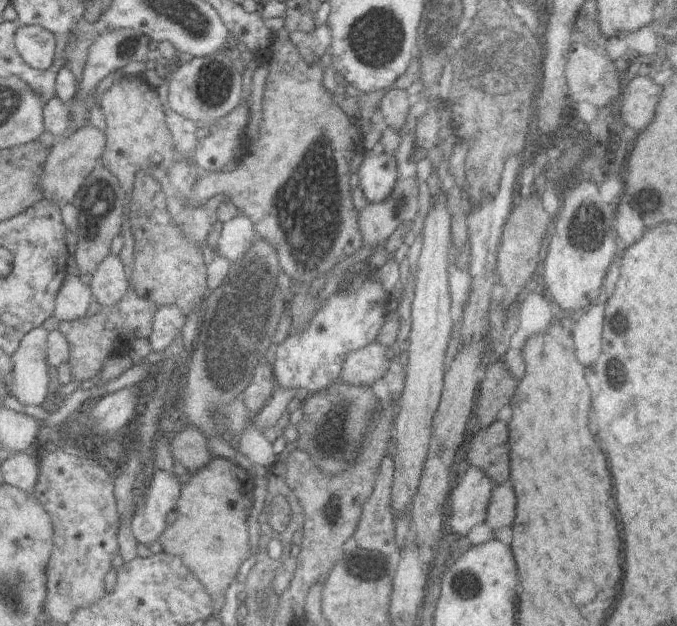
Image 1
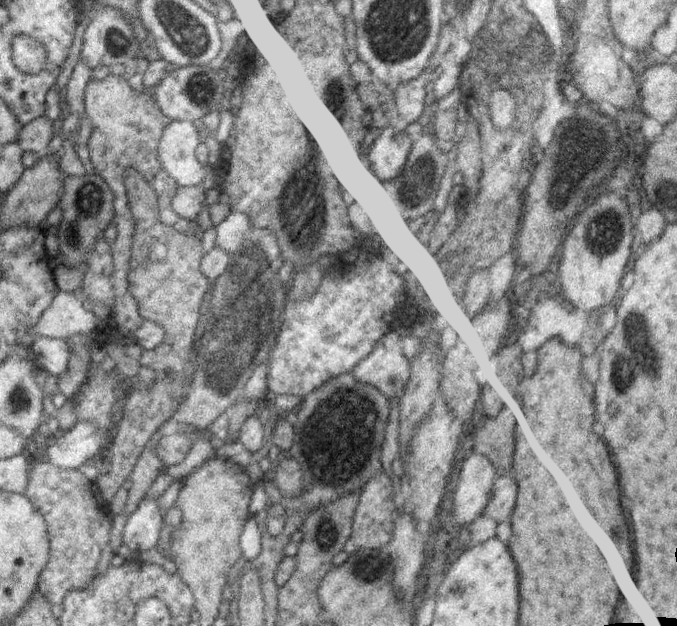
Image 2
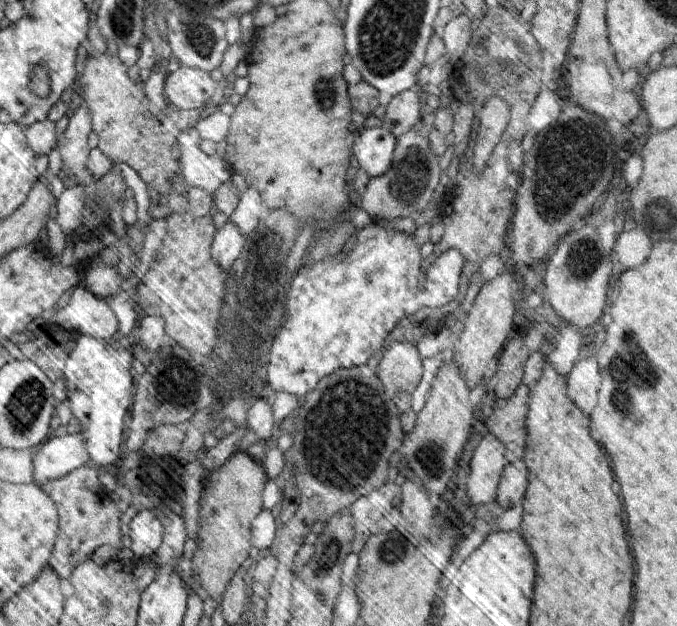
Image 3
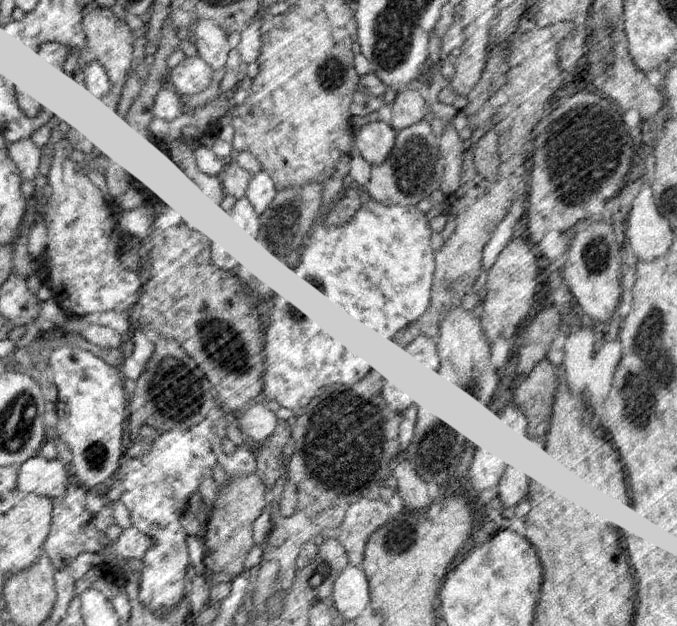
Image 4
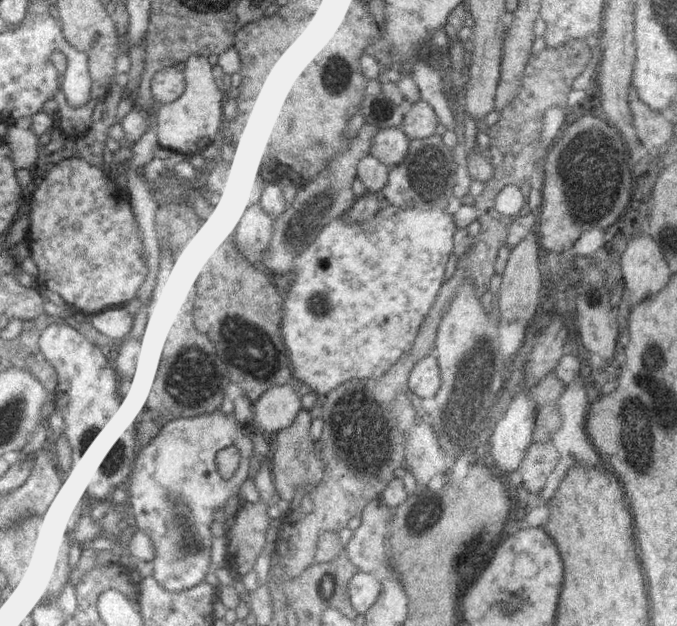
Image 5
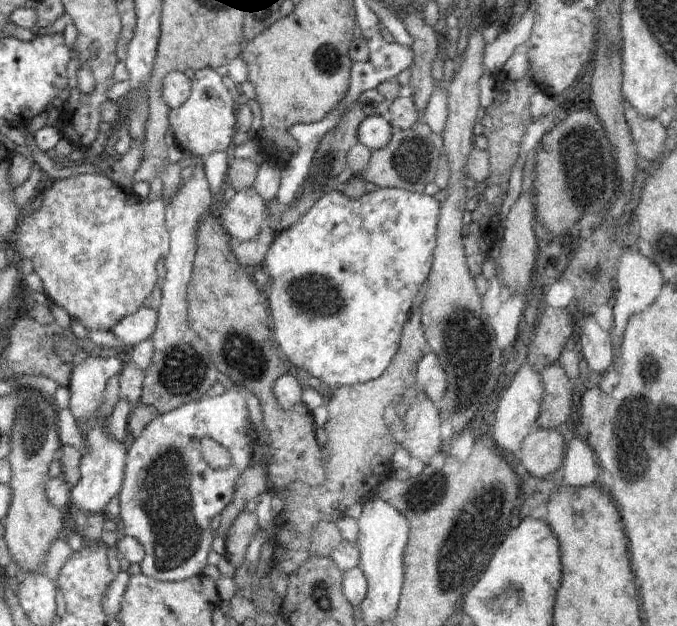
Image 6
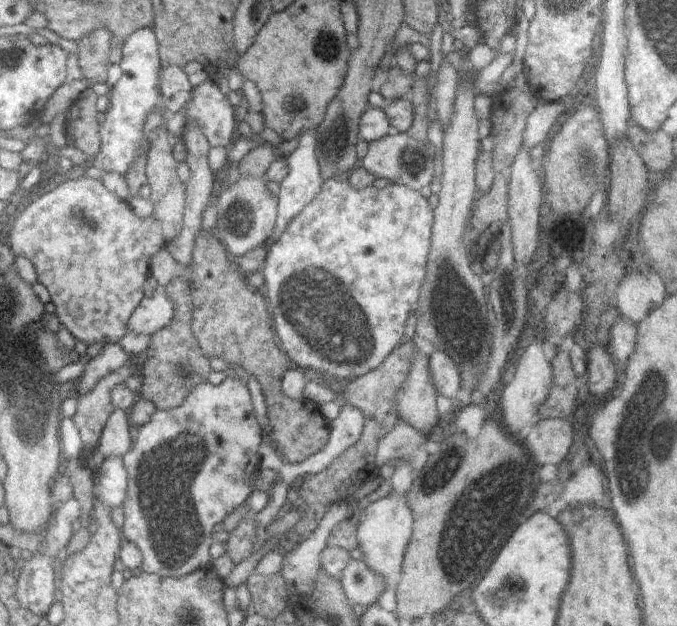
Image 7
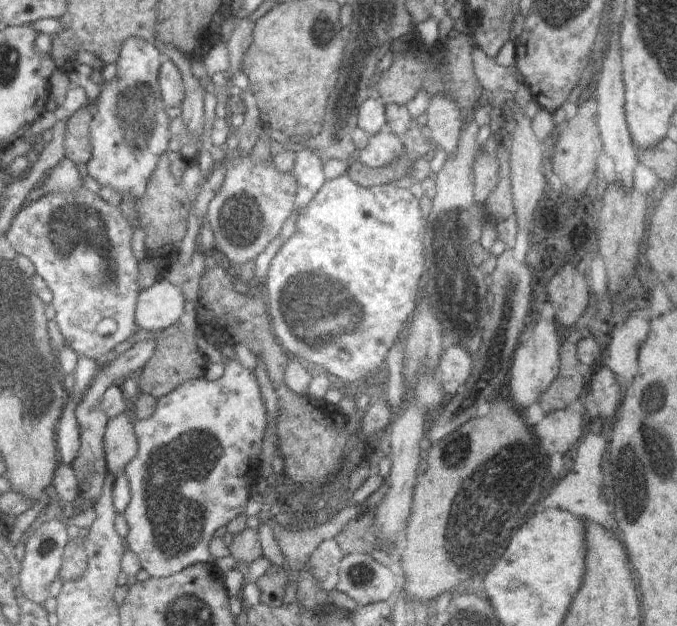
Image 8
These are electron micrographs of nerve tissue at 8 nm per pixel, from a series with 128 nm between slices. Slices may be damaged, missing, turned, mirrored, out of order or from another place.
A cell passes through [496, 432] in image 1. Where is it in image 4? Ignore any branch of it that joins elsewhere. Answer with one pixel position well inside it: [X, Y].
[535, 394]

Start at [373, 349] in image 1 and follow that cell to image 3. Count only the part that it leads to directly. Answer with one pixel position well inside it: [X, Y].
[401, 368]

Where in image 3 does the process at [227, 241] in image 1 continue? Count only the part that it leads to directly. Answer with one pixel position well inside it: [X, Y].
[250, 211]

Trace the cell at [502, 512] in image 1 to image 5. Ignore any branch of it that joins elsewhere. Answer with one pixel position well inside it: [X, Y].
[541, 458]

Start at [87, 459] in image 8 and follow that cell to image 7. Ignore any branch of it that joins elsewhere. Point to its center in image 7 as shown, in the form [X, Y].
[93, 410]

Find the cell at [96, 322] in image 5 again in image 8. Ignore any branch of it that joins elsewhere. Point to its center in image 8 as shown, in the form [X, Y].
[159, 306]

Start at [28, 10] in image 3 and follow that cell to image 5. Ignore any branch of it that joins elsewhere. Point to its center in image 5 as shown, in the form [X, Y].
[12, 72]

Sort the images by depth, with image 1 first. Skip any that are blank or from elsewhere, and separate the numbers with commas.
1, 2, 3, 4, 5, 6, 7, 8

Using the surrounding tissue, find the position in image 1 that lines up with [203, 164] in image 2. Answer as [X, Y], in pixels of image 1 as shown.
[211, 159]

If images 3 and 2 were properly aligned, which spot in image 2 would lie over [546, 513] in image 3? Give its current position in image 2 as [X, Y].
[541, 516]

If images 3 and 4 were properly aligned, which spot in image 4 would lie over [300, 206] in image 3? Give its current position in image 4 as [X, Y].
[304, 200]

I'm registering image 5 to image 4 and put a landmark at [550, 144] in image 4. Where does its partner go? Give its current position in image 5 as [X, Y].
[555, 164]

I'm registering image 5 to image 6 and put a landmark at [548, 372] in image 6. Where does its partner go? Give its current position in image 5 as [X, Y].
[556, 376]

